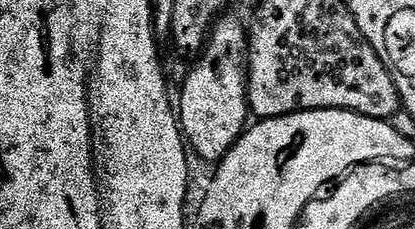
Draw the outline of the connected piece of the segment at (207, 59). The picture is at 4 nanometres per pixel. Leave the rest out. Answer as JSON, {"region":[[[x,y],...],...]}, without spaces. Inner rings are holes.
{"region":[[[222,17],[214,22],[209,40],[198,58],[200,61],[192,67],[191,74],[183,81],[183,90],[179,93],[179,109],[177,108],[177,124],[190,152],[194,156],[196,153],[201,160],[212,163],[222,161],[223,156],[243,136],[249,125],[245,84],[249,33],[237,18]]]}

